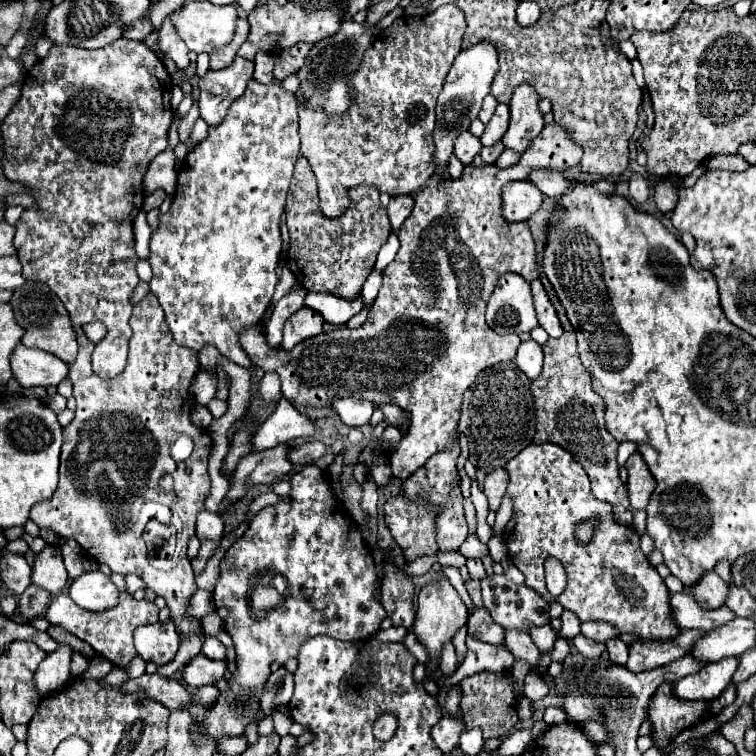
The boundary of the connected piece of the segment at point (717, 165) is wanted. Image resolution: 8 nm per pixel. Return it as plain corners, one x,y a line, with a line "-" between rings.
714,156
708,164
708,170
730,170
730,172
744,172
750,164
740,156

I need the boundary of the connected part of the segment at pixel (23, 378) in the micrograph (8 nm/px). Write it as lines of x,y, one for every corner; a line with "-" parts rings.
18,344
10,356
10,362
14,378
24,388
58,386
62,380
68,378
68,364
38,348
26,348

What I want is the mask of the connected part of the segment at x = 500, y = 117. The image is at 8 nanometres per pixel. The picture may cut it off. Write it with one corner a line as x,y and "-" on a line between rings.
498,104
492,120
486,124
486,130
482,134
482,144
484,146
494,146
498,140
502,140
502,136
508,130
508,120
510,120
510,108
506,104

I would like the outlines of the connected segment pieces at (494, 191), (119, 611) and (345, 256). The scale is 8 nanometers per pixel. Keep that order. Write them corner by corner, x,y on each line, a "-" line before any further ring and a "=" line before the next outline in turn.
548,124
514,166
500,170
494,164
484,164
482,158
476,156
464,168
462,178
454,180
452,186
444,188
436,180
430,180
428,186
424,186
414,198
414,210
398,234
400,250
394,262
384,270
382,288
372,304
368,320
360,328
336,328
322,332
296,344
290,352
284,348
274,350
266,346
262,330
248,328
240,334
242,348
264,372
276,372
280,376
282,394
294,406
330,408
332,400
358,392
364,400
376,406
398,404
400,408
408,410
412,414
412,428
390,458
394,478
408,478
432,454
444,450
450,444
452,434
458,432
462,394
472,386
476,376
486,368
512,360
520,344
520,336
494,334
484,318
486,302
502,274
518,272
528,282
540,276
536,246
528,224
506,222
502,216
502,186
512,180
526,180
534,168
564,172
566,168
576,166
580,156
580,146
576,146
558,124
=
124,590
124,592
120,592
120,602
112,610
88,612
88,610
78,608
70,600
70,596
66,592
62,592
62,594
52,598
52,602
50,602
48,610
46,610
46,620
50,624
58,624
58,626
66,628
70,634
74,634
80,640
88,642
96,650
96,654
100,654
102,658
110,660
112,664
124,668
136,656
134,644
132,644
134,628
158,622
158,608
152,602
148,602
148,600
136,600
132,596
132,592
=
304,156
298,158
286,198
286,220
290,232
288,268
308,292
330,292
354,300
376,264
378,250
390,236
390,222
386,208
380,206
380,192
374,186
354,186
348,190
348,198
350,206
342,216
324,216
320,210
316,176
312,174
308,160

